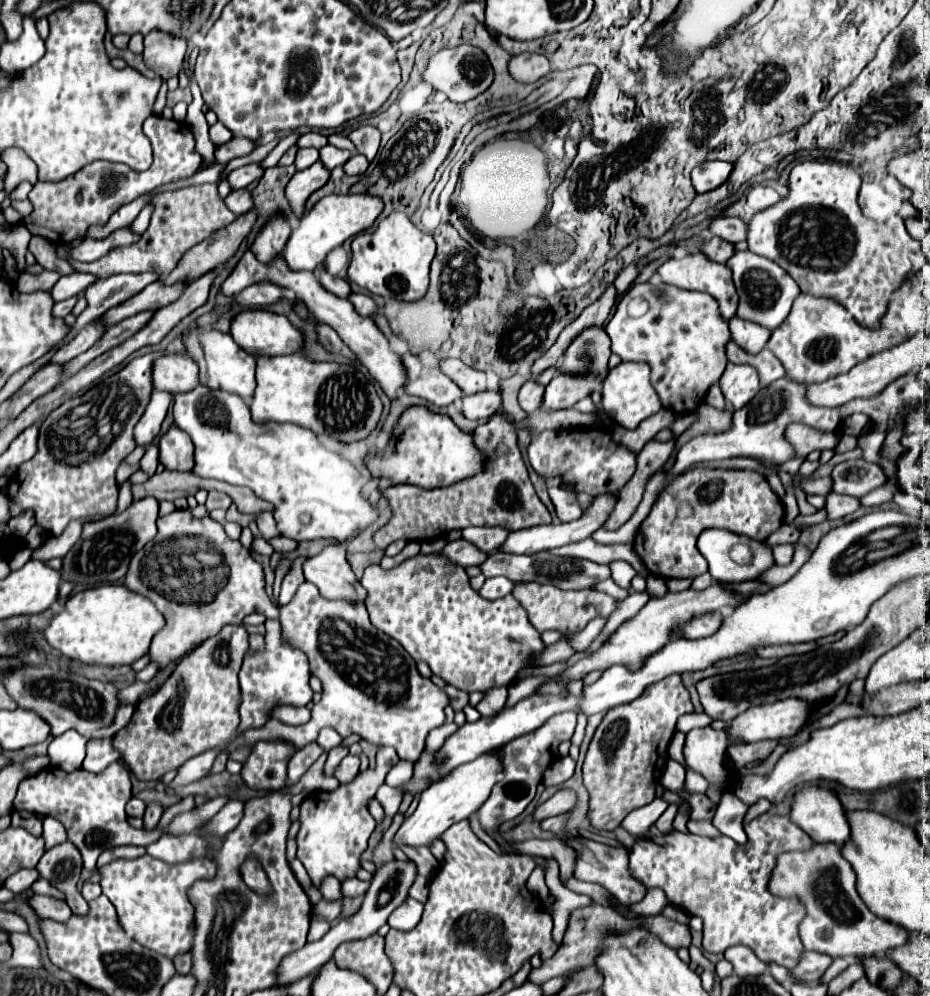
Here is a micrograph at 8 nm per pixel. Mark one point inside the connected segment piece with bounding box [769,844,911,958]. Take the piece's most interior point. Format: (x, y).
(838, 923)

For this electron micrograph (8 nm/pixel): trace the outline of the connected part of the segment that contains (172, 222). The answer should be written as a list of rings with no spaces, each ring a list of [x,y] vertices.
[[[195,184],[179,190],[153,194],[147,204],[153,206],[153,214],[149,228],[139,238],[139,242],[129,246],[119,246],[95,262],[89,264],[73,262],[71,266],[77,272],[89,272],[97,278],[109,278],[113,274],[141,274],[141,272],[157,272],[159,278],[163,278],[169,276],[169,272],[177,266],[177,262],[189,248],[205,240],[211,232],[229,226],[237,218],[219,196],[217,184]]]

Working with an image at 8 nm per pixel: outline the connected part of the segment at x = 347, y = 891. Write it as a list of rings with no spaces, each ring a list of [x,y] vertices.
[[[347,878],[341,882],[341,894],[343,898],[355,898],[355,896],[363,896],[369,888],[369,882],[361,882],[357,878]]]

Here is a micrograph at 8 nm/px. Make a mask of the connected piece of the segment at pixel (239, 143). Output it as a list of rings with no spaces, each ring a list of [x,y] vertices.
[[[231,138],[229,142],[215,146],[215,160],[219,164],[227,164],[229,160],[233,160],[237,156],[251,154],[253,150],[255,150],[255,142],[251,142],[247,138]]]

